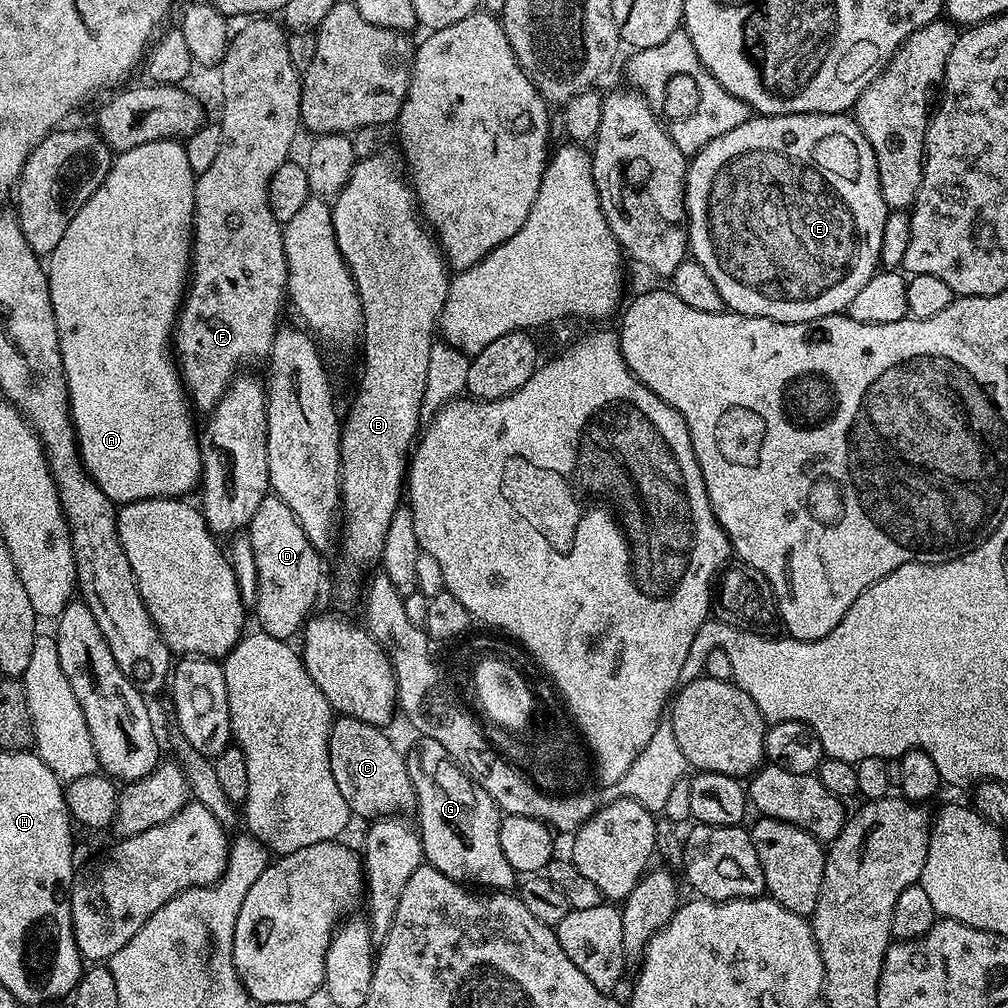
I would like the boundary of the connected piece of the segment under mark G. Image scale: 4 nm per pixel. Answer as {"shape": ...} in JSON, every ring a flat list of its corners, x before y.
{"shape":[[427,738,421,739,419,741,420,744,420,773,417,771,414,776,414,796,415,799,418,801,418,808,420,804,420,824,418,823,418,831,420,833,420,845,424,848,424,860,427,861,427,863,431,864,433,868,437,868,439,872,442,874,446,874,446,878,450,878,451,880,457,880,459,884,463,884,465,886,479,886,481,889,484,890,512,890,517,887,518,884,518,873,513,870,513,868,510,866,510,862,506,862,506,854,502,854,502,842,498,842,498,834,500,833,500,821,502,819,502,813,499,808,496,807,496,803,493,802,493,800,490,798,490,794,486,794,486,790,484,787,481,786,481,784,476,783,475,779,461,765,457,764,455,760,452,759,452,755,448,753,446,750,446,746,442,746,442,742,434,742,433,740,429,740]]}

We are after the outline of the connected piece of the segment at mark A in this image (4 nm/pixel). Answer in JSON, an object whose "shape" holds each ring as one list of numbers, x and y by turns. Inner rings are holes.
{"shape":[[176,138,146,142,142,146,134,146,130,150,119,153,119,155,113,159,112,169,106,174,102,186,98,186,98,190,94,190,94,194,90,194,86,206,82,206,82,210,78,210,78,214,74,214,70,226,66,226,66,234,62,234,62,242,58,242,58,246,54,246,54,250,46,260,50,302,54,306,54,318,58,326,58,342,60,343,62,364,64,366,64,373,66,374,66,382,68,383,68,409,72,412,72,424,76,428,76,440,80,443,80,459,84,461,84,469,92,476,92,480,95,481,98,487,100,487,113,502,120,506,133,504,142,498,159,498,162,496,170,496,173,498,187,497,189,495,187,492,190,491,195,484,197,487,197,485,201,483,204,474,202,440,201,437,200,440,196,437,196,428,192,425,191,418,188,417,191,412,194,412,194,408,190,403,190,397,185,389,182,373,178,367,178,360,172,357,172,331,176,328,176,315,180,312,180,303,183,305,186,300,186,285,190,280,190,269,192,266,192,229,196,215,196,177,197,173,190,170,190,161,186,158,186,150,184,149,183,143]]}

